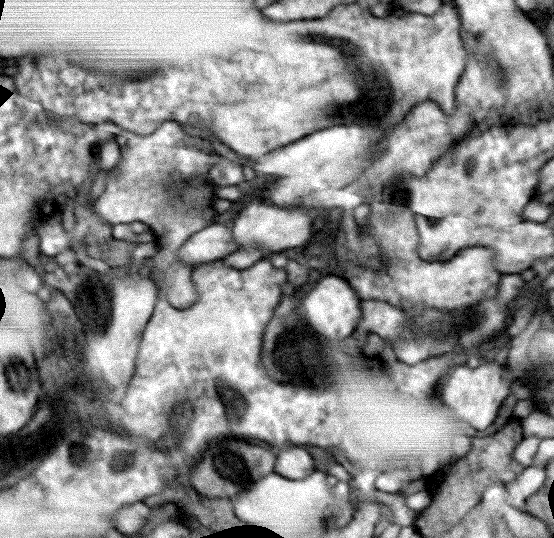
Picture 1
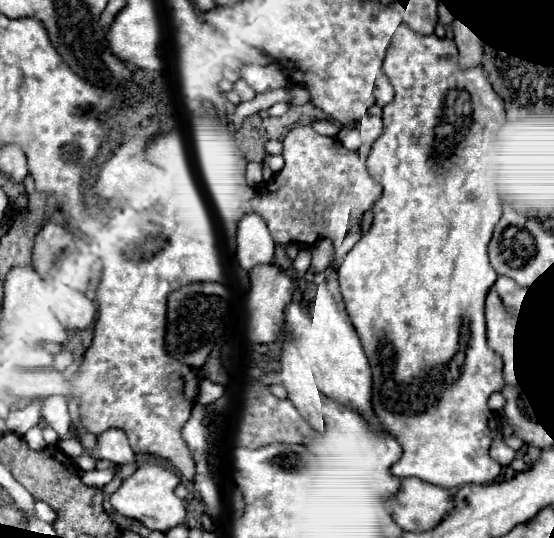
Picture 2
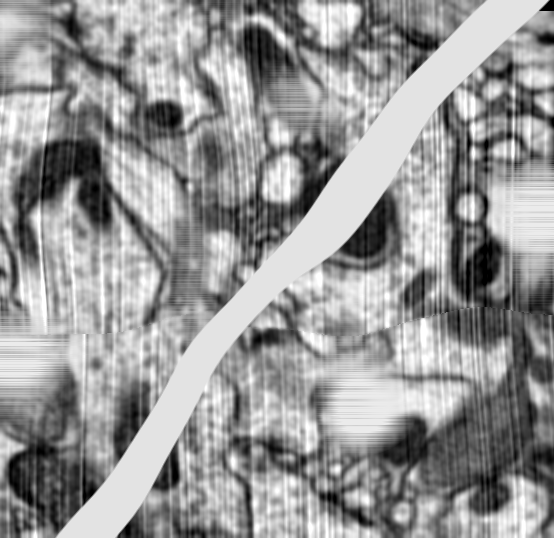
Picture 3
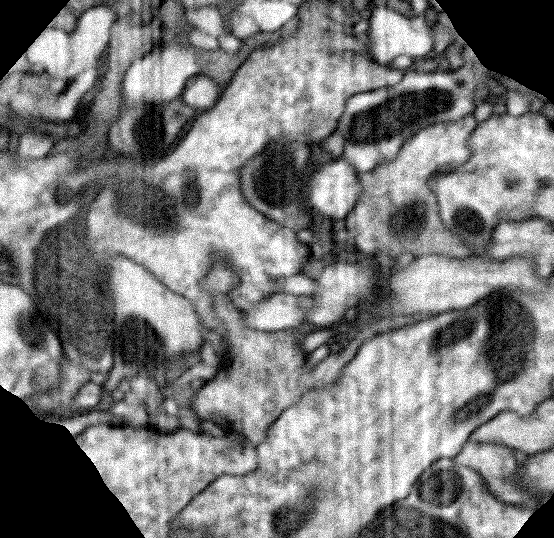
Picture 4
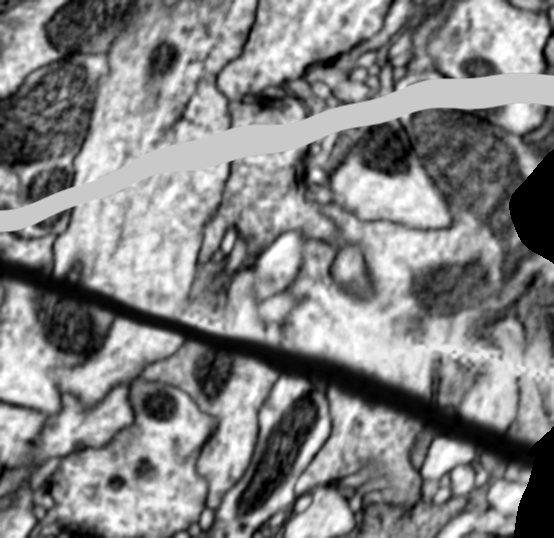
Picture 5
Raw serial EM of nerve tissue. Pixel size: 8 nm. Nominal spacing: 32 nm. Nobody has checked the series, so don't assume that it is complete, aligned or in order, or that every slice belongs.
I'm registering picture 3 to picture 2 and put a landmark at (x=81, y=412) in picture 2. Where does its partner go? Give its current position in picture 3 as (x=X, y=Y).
(x=445, y=110)

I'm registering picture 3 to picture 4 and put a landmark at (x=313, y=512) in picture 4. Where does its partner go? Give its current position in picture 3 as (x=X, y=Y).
(x=118, y=428)

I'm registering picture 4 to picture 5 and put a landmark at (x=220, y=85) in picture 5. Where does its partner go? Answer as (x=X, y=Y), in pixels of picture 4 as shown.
(x=256, y=462)

